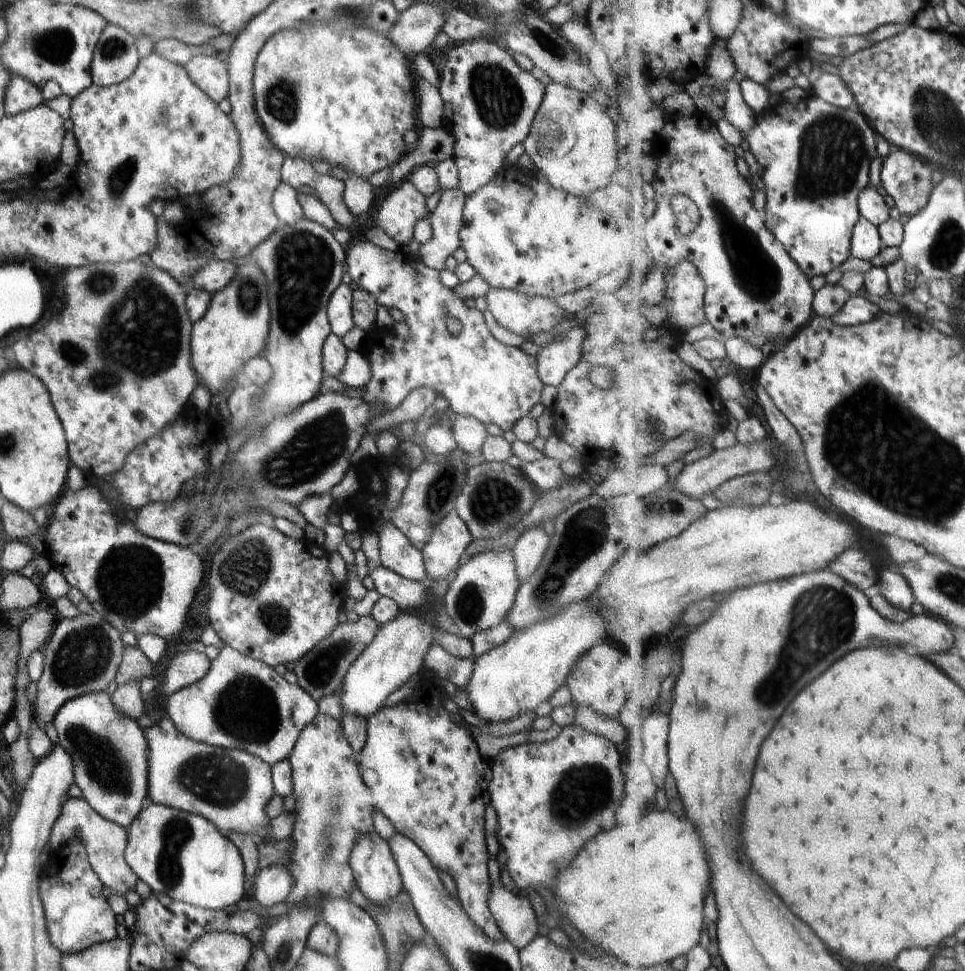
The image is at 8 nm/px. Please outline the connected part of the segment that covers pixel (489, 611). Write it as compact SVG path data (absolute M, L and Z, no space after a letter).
M504 545L497 549L464 555L454 576L447 584L446 592L443 594L443 610L447 618L444 618L444 624L440 628L446 628L448 632L454 632L459 637L469 640L475 632L488 630L500 624L507 618L521 583L517 575L512 546Z

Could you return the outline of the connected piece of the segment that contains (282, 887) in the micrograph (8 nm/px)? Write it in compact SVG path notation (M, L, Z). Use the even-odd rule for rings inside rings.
M272 865L260 869L250 891L253 895L253 903L259 907L268 908L273 904L285 902L286 897L291 893L292 885L293 878L286 867Z

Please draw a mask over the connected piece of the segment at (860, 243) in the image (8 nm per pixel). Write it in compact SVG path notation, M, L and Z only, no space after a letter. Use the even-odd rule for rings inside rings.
M864 216L860 218L853 237L853 256L869 261L876 258L884 247L879 226Z

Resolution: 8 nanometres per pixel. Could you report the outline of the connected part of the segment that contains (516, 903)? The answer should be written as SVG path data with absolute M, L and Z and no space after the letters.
M502 882L492 884L488 908L505 938L518 950L538 936L538 923L529 899L508 891Z

